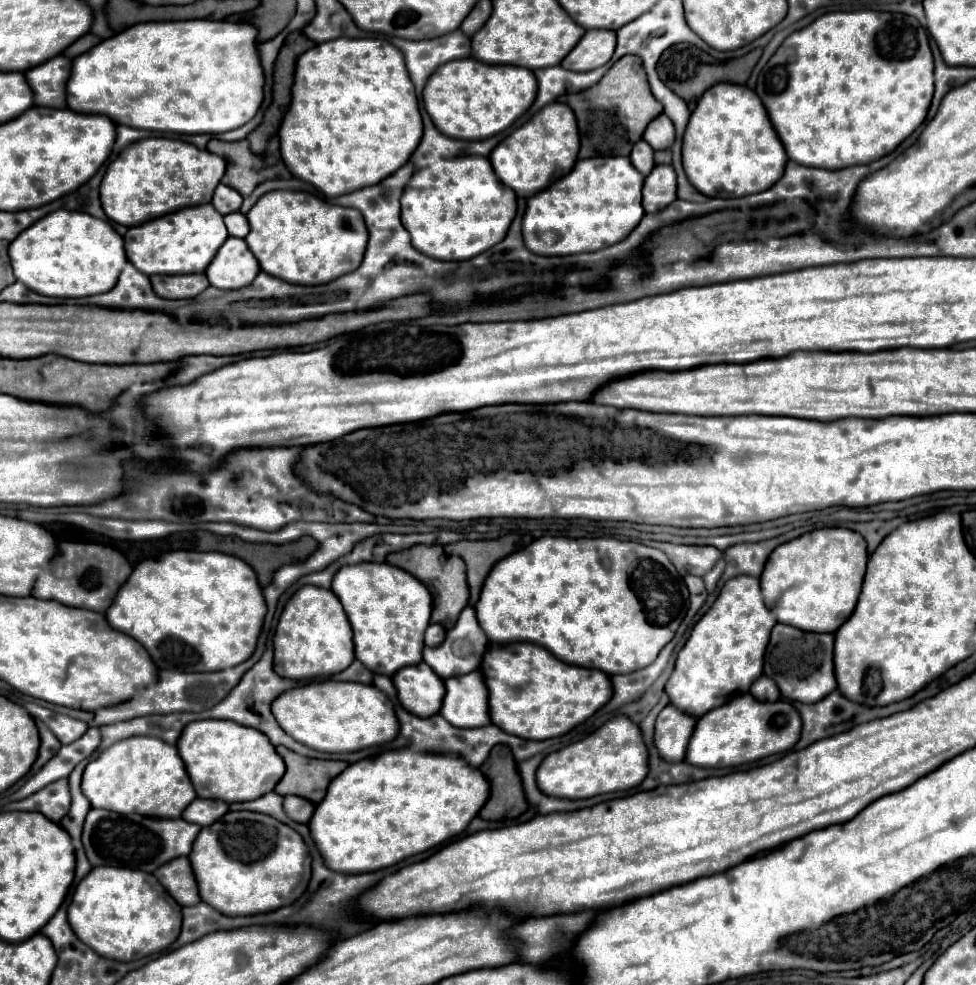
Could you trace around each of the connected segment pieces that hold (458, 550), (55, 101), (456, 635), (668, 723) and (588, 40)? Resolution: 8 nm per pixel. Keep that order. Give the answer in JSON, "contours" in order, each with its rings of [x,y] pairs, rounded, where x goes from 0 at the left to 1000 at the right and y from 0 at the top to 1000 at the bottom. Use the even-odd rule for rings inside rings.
{"contours":[[[[523,543],[512,547],[494,547],[494,549],[467,549],[455,553],[459,563],[469,563],[480,576],[480,594],[482,594],[482,614],[488,614],[494,592],[506,572],[514,565],[529,559],[529,551]]],[[[59,56],[25,74],[31,90],[35,92],[35,107],[55,111],[68,109],[68,82],[72,78],[72,68],[74,62]]],[[[480,614],[471,622],[467,635],[457,643],[457,649],[449,657],[434,657],[434,671],[453,689],[465,687],[465,685],[477,685],[477,683],[484,683],[484,681],[488,681],[492,677],[492,671],[494,671],[494,665],[496,665],[498,657],[500,657],[500,647],[498,647],[498,643],[494,643],[494,639],[490,635],[486,616]]],[[[682,716],[672,730],[670,756],[682,773],[699,773],[703,769],[703,758],[709,748],[713,736],[713,728],[691,720],[691,716]]],[[[605,29],[592,46],[574,64],[584,72],[607,72],[625,62],[631,48],[631,34],[623,29]]]]}

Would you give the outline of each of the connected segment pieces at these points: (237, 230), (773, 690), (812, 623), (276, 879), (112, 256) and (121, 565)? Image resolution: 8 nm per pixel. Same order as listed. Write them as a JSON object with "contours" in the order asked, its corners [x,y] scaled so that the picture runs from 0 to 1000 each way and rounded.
{"contours":[[[[246,214],[234,216],[234,218],[230,220],[230,226],[232,226],[234,237],[240,239],[240,241],[252,241],[252,237],[256,235],[256,228],[254,228],[252,218],[248,218]]],[[[779,685],[773,695],[768,697],[768,704],[777,710],[777,712],[797,712],[799,710],[799,699],[797,695],[785,687],[785,685]]],[[[850,535],[850,537],[836,537],[830,541],[824,541],[807,551],[797,553],[781,580],[779,592],[781,592],[781,604],[785,616],[791,616],[791,622],[799,632],[814,635],[818,639],[826,641],[848,641],[855,643],[875,620],[881,604],[881,596],[885,590],[889,574],[889,557],[887,549],[881,541],[865,537],[865,535]]],[[[234,823],[219,838],[209,840],[207,846],[203,846],[203,854],[199,854],[195,874],[203,890],[207,915],[238,931],[275,927],[299,919],[299,915],[314,905],[320,888],[320,870],[309,848],[289,834],[262,823]]],[[[68,212],[55,214],[43,220],[43,224],[37,224],[31,232],[23,235],[10,247],[8,259],[10,259],[16,283],[25,287],[29,293],[41,299],[51,299],[51,302],[90,302],[90,299],[109,297],[119,289],[121,277],[125,275],[125,269],[129,269],[131,265],[127,257],[127,245],[111,224],[98,222],[90,216],[68,214]]],[[[59,549],[59,561],[53,565],[49,576],[39,586],[33,596],[33,606],[55,608],[70,616],[92,618],[98,622],[109,622],[113,610],[117,608],[123,594],[133,586],[135,574],[129,565],[111,553],[102,551],[82,551],[82,549]]]]}

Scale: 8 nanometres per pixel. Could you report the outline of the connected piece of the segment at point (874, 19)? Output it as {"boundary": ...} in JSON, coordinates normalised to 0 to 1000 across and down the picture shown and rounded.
{"boundary":[[[875,11],[875,13],[846,13],[842,17],[838,17],[834,23],[830,23],[828,27],[814,31],[811,36],[807,36],[803,40],[803,44],[797,48],[797,52],[789,58],[789,62],[783,68],[783,76],[779,78],[779,82],[775,84],[775,94],[781,101],[781,105],[785,107],[789,121],[793,125],[793,131],[797,133],[805,155],[811,163],[820,165],[820,168],[828,168],[828,170],[842,170],[842,172],[863,172],[863,170],[871,170],[871,168],[881,168],[881,165],[891,165],[895,161],[902,161],[906,157],[910,157],[912,153],[916,153],[930,137],[936,135],[936,131],[941,127],[945,127],[945,123],[949,121],[953,103],[955,103],[955,94],[957,94],[957,64],[955,64],[955,52],[951,46],[951,36],[947,31],[945,25],[941,25],[941,19],[930,17],[926,13],[900,13],[900,11]]]}

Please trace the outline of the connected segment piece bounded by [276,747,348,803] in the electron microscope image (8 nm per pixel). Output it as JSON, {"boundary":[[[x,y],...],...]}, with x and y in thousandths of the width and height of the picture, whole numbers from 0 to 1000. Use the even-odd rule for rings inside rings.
{"boundary":[[[283,758],[287,769],[293,775],[293,785],[283,797],[285,807],[307,807],[322,815],[328,815],[334,809],[334,801],[342,789],[346,789],[357,775],[355,773],[332,773],[316,771],[293,758]],[[322,793],[322,803],[320,803]]]}

